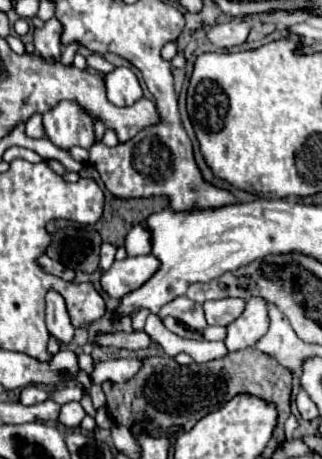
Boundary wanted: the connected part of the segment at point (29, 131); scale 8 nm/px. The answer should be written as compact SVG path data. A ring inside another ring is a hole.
M34 114L34 116L26 122L26 136L30 136L30 138L44 138L42 116L40 116L40 114Z

